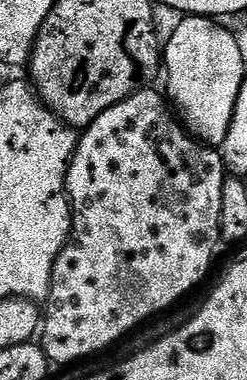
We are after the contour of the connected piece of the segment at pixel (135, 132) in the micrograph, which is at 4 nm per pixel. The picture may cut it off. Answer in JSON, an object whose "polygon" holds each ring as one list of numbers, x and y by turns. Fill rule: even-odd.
{"polygon":[[140,88,125,100,113,104,93,124,82,131,76,141,75,152,71,156,71,163,67,165,67,196,71,204,71,237,67,245,57,256,53,264,51,290,45,299,45,309,41,314,41,345,48,363,79,362,90,354,99,354,110,348,114,342,119,342,130,330,138,328,142,322,150,320,154,314,170,308,174,302,179,302,207,273,211,270,211,253,215,245,220,245,221,235,221,192,225,181,223,169,223,155,218,149,203,145,196,140,177,121,168,99,159,95,151,88]]}

